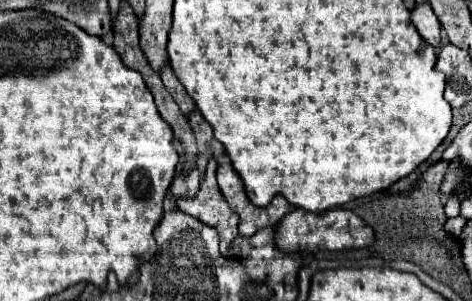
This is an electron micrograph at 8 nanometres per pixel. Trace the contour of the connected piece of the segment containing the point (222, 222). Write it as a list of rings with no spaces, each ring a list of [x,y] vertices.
[[[211,159],[207,165],[205,179],[201,181],[201,191],[197,193],[197,197],[195,199],[183,197],[177,201],[177,205],[181,211],[185,211],[191,217],[199,219],[201,223],[213,227],[221,239],[221,253],[227,259],[231,259],[233,257],[231,243],[235,237],[239,237],[239,231],[237,231],[239,215],[235,211],[231,211],[225,197],[221,195],[217,181],[215,181],[215,169],[217,169],[217,161]]]

